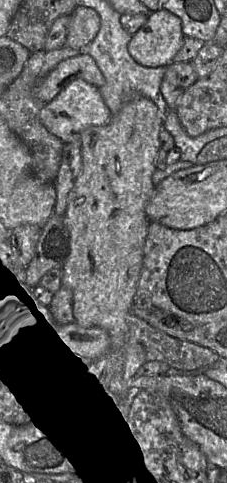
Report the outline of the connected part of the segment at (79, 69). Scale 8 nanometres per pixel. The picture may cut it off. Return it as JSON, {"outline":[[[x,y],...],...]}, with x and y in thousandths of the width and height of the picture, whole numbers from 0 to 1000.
{"outline":[[[357,110],[264,128],[220,147],[154,180],[154,199],[207,215],[330,164],[366,164],[432,182],[463,174],[419,124],[392,112]]]}

